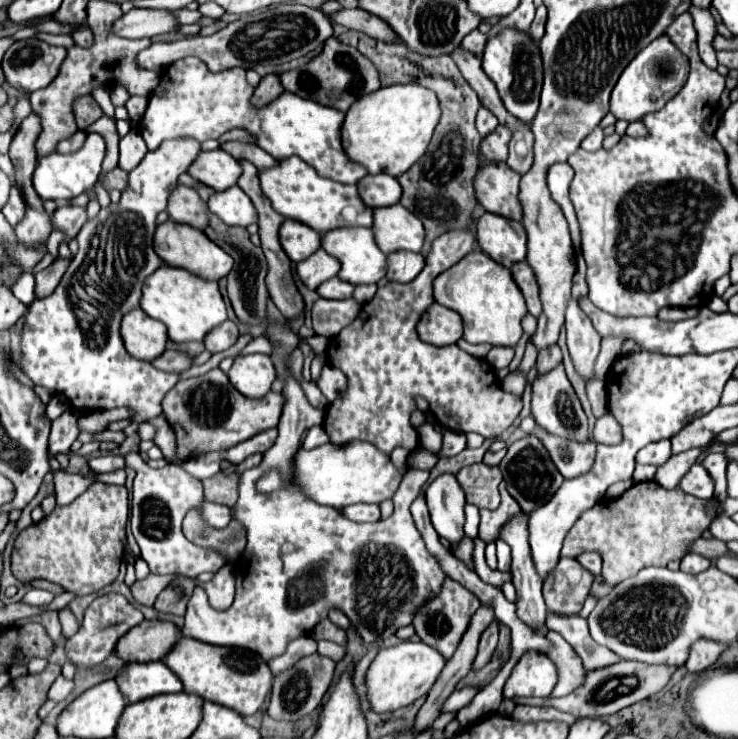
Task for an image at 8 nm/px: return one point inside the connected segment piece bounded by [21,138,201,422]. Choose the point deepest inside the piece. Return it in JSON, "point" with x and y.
{"point":[71,344]}

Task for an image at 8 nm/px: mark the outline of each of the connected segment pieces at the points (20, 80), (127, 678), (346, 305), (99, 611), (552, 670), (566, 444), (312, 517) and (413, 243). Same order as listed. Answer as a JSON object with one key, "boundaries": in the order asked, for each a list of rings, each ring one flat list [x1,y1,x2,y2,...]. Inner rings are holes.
{"boundaries":[[[37,38,19,40,3,56,5,78,13,88,31,94,55,80,65,54,65,48,49,46]],[[131,662,115,678,119,690,129,702,139,702,157,694,181,692,181,680,163,662]],[[319,298,311,310,313,330,319,336,333,338,357,318,359,310,361,310,361,304,355,302,353,298,347,298,347,300]],[[109,592,109,594,105,594,105,596,97,596,97,598,89,604,89,608,85,610,85,614,83,614,83,624,81,624,79,632,65,642,67,658,69,658,75,666,91,668,91,666,103,662,109,654,113,654,117,640,119,640,125,632,129,632,133,626,137,626,139,622,143,622,143,614,141,614,133,604,129,604,121,594]],[[529,650,525,652,519,662,513,666,511,676,505,682,503,696,551,696,557,684,557,666,551,658,541,652]],[[535,428,535,436,543,440,553,464,565,478,575,478,587,472,595,460,595,442,587,440,579,444,577,440,563,440,561,436,549,436,541,428]],[[267,326,269,340,275,344,275,352,271,359,275,366,277,376,285,380,285,408,279,420,279,436,277,442,263,454,263,460,257,468,245,470,241,474,239,482,239,500,235,504,233,518,239,520,247,528,247,546,241,556,241,570,237,570,237,592,235,602,227,610,215,610,207,602,207,594,203,588,195,588,193,596,189,598,185,613,185,626,181,628,183,636,217,644,217,646,239,646,253,652,259,652,263,660,271,660,275,656,281,656,287,650,287,644,299,636,309,636,311,630,327,618,329,610,341,610,351,624,357,628,359,636,367,644,381,644,383,640,391,638,401,626,411,624,413,614,431,600,447,574,441,570,437,558,425,548,425,542,415,528,413,516,409,512,411,502,415,500,415,494,419,494,421,486,427,482,429,472,427,470,409,470,403,478,397,494,395,494,395,512,387,520,379,520,375,524,357,524,343,516,341,510,331,506,315,504,313,500,307,500,303,492,271,492,261,494,255,492,255,480,267,472,267,468,279,468,281,472,291,472,291,460,295,458,295,452,299,450,301,434,309,430,315,424,323,422,323,410,313,408,299,382,285,370,285,358,291,354,291,350,299,344,297,334,293,334,287,326]],[[395,204,373,210,373,236,385,254,397,250,421,252,425,230,413,212,401,204]]]}

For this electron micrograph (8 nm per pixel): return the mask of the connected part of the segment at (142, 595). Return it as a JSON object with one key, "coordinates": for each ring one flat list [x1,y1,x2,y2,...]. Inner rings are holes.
{"coordinates":[[149,574,145,580,137,580,131,586,133,598,143,604,143,606,153,606,157,596,161,594,163,588,167,588,167,584,175,580,175,576,157,576,157,574]]}

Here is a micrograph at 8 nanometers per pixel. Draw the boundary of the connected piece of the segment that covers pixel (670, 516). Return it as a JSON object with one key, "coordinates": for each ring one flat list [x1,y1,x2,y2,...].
{"coordinates":[[655,480,651,482,639,482,633,484,623,496,607,502,595,504,591,510,583,512,581,518,575,522,575,526,569,530,569,534,563,540,561,556,579,556,583,552,599,552,603,560,603,584,615,586,625,578,635,576,639,570,647,566,667,566,673,560,681,560,691,544,711,526,713,516,707,514,707,504,711,500,701,500,697,496,691,496,683,492,679,486,673,490,665,490]]}

